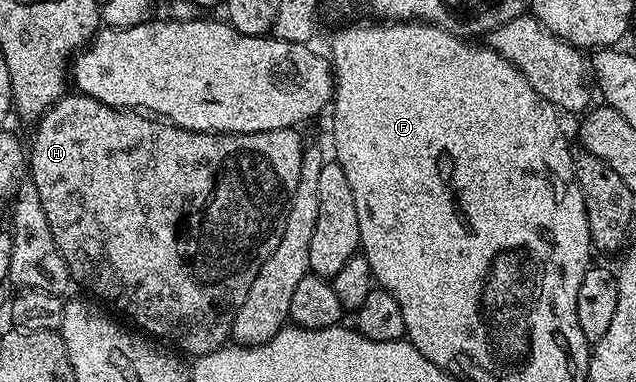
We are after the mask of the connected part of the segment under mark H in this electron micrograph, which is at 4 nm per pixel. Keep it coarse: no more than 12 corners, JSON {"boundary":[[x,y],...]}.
{"boundary":[[80,93],[27,171],[70,280],[226,346],[301,179],[292,127]]}

